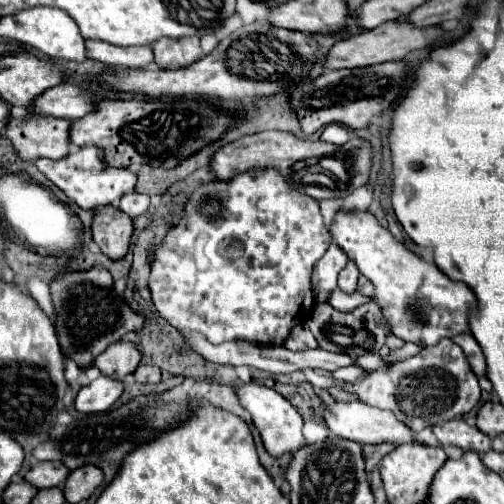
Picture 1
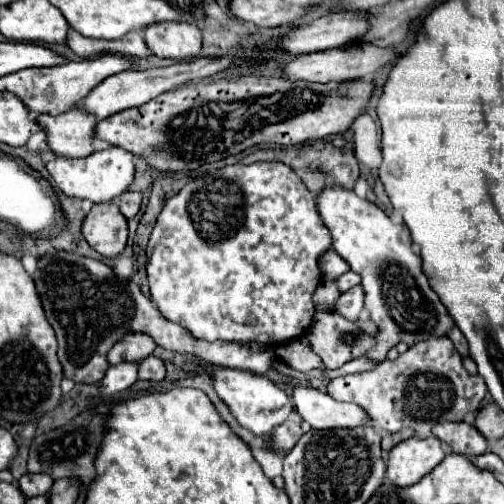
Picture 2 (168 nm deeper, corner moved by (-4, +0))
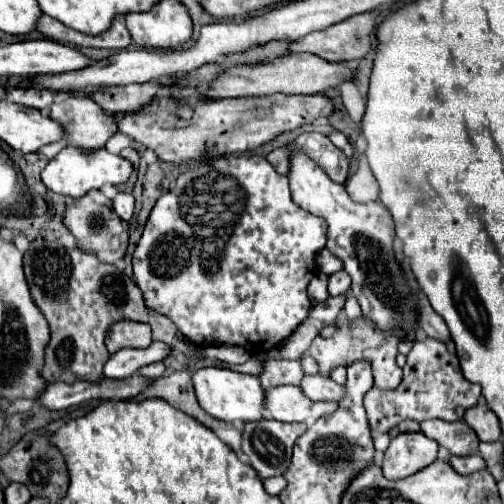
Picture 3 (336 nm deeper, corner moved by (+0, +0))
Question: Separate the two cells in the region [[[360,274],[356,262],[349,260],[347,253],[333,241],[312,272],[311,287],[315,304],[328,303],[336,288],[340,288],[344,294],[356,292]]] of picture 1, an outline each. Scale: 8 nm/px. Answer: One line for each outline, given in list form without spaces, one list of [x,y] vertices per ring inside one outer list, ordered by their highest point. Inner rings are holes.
[[[334,241],[328,246],[326,253],[316,263],[311,276],[315,304],[328,303],[330,295],[337,288],[337,277],[348,260],[347,253]]]
[[[348,260],[337,277],[337,288],[340,288],[344,294],[356,292],[360,274],[356,262]]]

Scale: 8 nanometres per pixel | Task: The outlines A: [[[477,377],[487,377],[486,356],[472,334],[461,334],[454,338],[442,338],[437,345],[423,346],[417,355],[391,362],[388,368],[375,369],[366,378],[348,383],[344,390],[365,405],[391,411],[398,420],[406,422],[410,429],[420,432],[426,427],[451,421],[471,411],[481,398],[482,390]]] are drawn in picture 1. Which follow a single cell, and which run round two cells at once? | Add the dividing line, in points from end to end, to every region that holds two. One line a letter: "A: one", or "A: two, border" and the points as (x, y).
A: two, border (453, 338), (463, 350), (470, 368), (477, 376)

